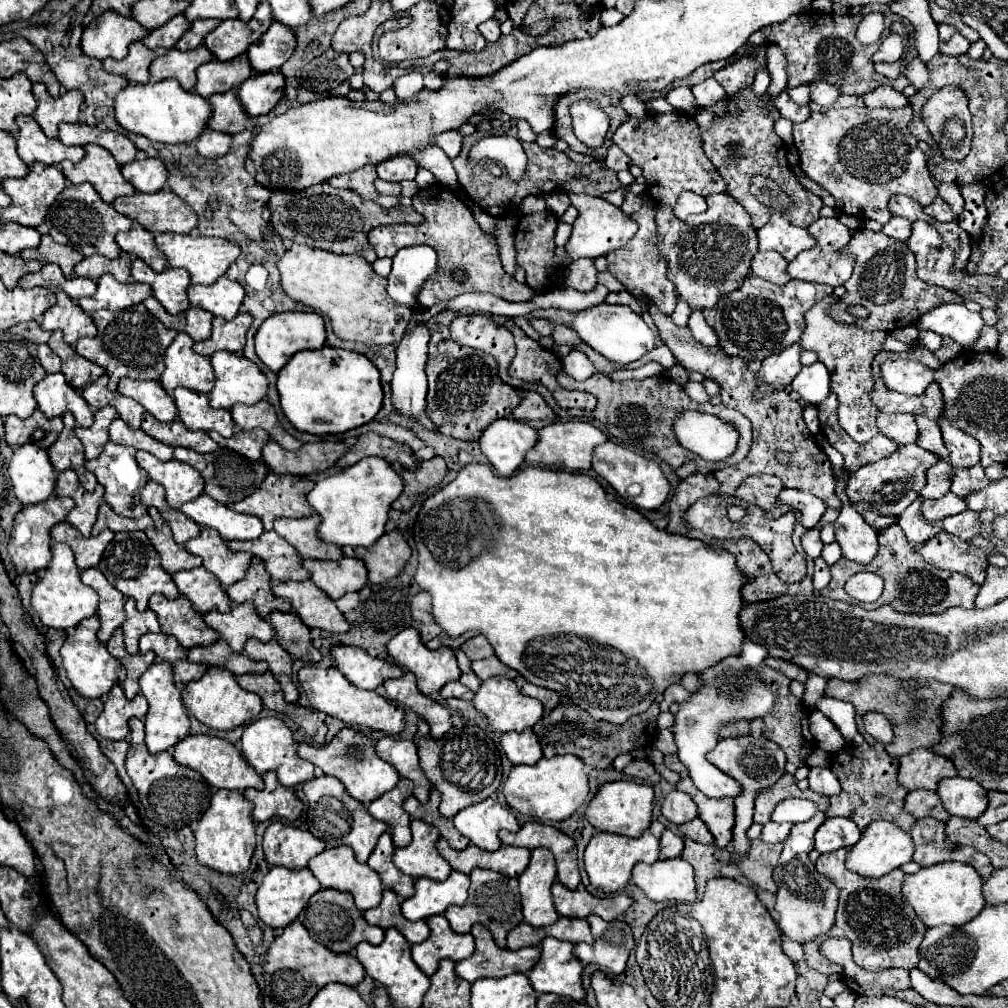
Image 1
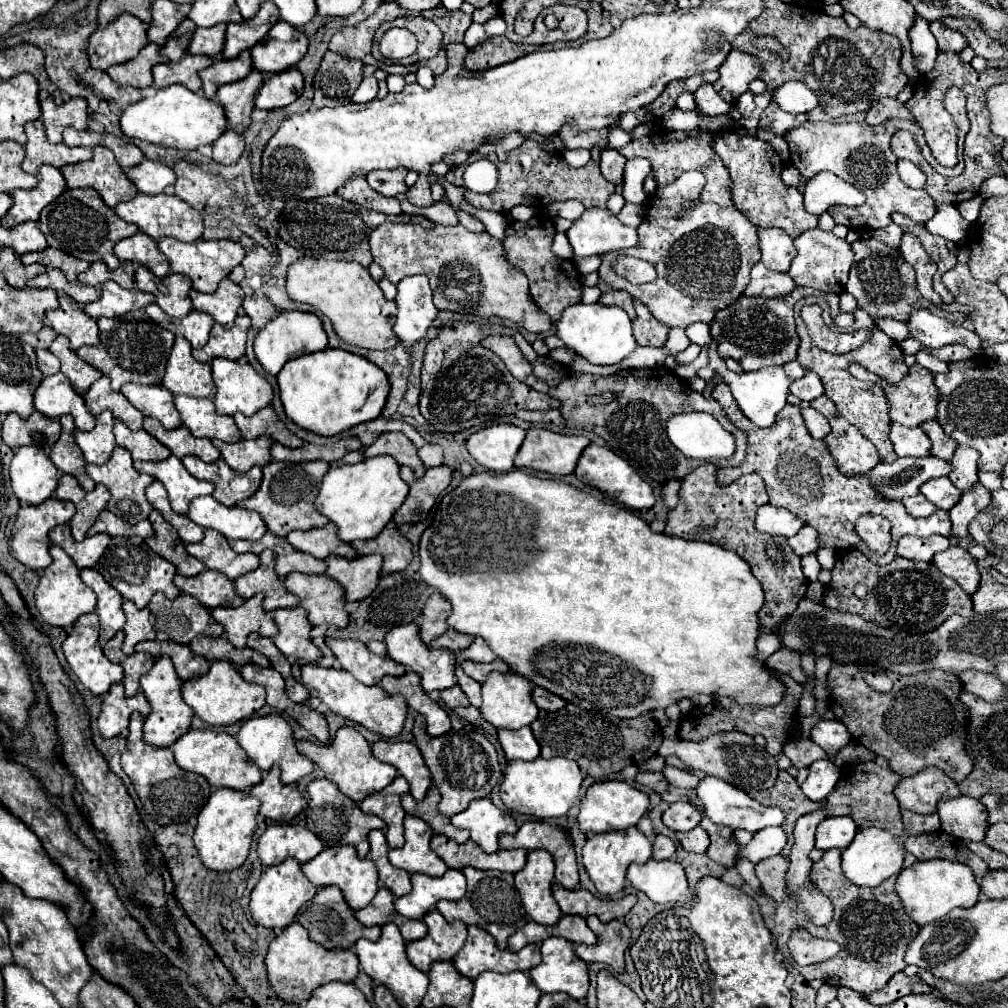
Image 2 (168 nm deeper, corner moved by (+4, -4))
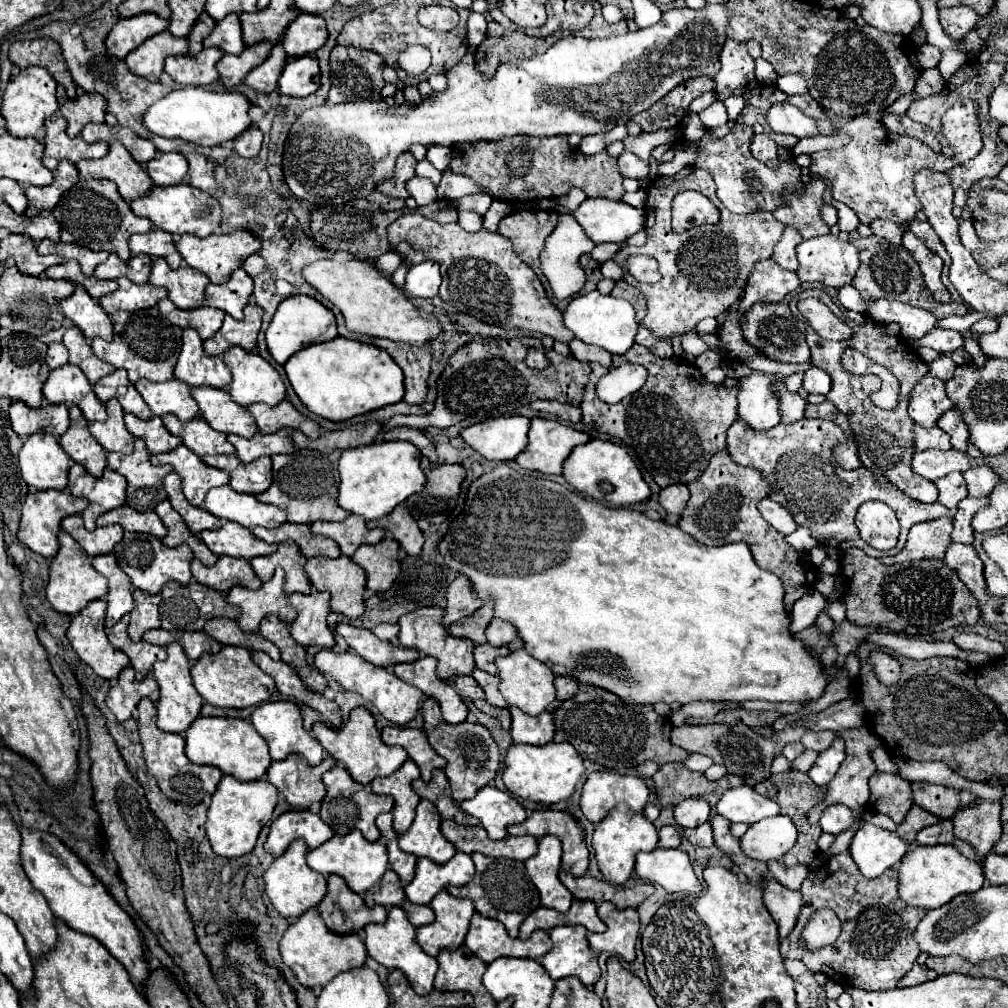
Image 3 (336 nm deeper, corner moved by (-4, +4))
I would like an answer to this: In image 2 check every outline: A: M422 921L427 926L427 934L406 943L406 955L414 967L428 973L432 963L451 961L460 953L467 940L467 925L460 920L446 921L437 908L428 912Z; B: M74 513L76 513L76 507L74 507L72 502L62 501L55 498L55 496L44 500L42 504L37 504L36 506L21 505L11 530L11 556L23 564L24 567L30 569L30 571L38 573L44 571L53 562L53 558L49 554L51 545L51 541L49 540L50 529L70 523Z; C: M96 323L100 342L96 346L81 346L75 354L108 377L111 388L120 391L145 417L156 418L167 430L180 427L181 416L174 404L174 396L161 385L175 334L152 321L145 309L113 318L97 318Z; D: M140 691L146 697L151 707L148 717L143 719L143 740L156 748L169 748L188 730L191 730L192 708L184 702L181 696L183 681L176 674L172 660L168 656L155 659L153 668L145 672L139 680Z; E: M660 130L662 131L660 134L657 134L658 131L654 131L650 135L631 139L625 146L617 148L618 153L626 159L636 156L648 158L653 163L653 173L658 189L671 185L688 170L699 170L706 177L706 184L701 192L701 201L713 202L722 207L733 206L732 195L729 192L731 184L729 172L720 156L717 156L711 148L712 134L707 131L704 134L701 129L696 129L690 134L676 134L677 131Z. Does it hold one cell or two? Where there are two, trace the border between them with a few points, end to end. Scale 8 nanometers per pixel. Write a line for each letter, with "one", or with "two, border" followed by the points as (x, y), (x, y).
A: one
B: one
C: two, border (160, 385), (128, 382), (118, 390)
D: one
E: one

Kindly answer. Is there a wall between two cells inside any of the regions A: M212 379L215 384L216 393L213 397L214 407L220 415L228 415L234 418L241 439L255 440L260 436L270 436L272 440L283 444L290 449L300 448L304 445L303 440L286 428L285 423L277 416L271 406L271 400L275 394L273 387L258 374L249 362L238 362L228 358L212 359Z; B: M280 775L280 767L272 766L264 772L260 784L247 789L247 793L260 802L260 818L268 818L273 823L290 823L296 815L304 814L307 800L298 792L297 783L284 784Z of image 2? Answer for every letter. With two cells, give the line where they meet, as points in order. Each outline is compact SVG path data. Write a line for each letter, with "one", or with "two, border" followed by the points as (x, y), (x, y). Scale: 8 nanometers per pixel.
A: two, border (270, 405), (266, 405), (251, 414), (237, 411), (232, 416)
B: one

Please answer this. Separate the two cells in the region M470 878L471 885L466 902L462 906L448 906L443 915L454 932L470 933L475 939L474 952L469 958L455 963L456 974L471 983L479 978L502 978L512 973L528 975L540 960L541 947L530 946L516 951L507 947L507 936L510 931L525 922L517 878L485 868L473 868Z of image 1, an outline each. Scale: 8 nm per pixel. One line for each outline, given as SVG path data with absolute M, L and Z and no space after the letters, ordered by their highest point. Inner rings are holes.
M473 868L470 878L471 885L466 902L462 906L448 906L443 916L447 918L452 930L457 934L469 933L474 924L483 924L490 930L497 946L506 948L510 931L525 922L517 878L504 876L485 868Z
M474 924L469 933L475 939L474 952L469 958L455 963L456 974L468 982L476 982L479 978L502 978L512 973L528 975L540 960L540 946L516 951L500 948L483 924Z

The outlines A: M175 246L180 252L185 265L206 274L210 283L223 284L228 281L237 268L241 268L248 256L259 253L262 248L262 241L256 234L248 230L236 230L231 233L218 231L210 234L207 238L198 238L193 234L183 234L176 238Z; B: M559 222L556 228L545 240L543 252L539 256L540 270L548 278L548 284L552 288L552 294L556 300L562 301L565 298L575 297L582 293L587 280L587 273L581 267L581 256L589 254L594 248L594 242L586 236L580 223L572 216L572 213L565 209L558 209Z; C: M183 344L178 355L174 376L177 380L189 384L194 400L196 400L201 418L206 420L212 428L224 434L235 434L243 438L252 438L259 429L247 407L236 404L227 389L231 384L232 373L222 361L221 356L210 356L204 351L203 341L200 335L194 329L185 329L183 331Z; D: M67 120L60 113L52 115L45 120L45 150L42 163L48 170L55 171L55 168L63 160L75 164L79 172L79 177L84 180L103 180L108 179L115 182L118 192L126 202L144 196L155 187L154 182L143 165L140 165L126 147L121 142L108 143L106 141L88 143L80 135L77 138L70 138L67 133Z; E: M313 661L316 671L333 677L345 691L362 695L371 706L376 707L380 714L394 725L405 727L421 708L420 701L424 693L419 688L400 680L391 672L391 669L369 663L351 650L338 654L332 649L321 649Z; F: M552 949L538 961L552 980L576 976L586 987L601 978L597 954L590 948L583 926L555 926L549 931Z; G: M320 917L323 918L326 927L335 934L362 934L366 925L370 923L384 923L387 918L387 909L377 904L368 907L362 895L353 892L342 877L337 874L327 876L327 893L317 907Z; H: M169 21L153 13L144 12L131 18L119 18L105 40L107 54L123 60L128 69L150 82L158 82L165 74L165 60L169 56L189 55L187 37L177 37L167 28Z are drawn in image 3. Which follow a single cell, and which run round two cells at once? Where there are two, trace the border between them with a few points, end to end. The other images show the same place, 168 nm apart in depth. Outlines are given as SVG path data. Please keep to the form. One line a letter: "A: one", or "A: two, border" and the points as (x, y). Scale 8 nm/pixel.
A: one
B: one
C: two, border (191, 388), (194, 386), (212, 386), (226, 389)
D: two, border (111, 143), (108, 151), (103, 156), (99, 158), (82, 158), (75, 164)
E: one
F: one
G: one
H: two, border (166, 29), (147, 37), (129, 52), (125, 58)

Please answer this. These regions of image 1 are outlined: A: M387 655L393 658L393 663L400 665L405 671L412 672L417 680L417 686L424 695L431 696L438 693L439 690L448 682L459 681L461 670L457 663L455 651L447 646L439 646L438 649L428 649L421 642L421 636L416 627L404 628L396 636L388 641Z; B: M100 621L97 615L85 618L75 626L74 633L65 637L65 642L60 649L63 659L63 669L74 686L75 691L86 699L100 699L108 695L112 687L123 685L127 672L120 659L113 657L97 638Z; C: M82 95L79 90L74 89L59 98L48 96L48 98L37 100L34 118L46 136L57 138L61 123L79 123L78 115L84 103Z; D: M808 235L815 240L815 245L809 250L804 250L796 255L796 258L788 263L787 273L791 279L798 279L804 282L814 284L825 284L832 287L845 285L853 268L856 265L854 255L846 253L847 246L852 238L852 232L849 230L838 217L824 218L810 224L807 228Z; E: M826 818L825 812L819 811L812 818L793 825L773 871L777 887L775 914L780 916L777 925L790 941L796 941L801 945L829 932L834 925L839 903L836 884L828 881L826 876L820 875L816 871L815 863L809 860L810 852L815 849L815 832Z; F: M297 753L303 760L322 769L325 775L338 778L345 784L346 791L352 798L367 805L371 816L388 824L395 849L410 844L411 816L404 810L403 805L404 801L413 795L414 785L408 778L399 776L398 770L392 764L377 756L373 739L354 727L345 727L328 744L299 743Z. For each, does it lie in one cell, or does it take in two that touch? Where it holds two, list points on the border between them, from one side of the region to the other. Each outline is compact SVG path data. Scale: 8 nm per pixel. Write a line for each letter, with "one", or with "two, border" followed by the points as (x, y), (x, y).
A: one
B: one
C: one
D: one
E: one
F: two, border (401, 777), (390, 789), (367, 805)

